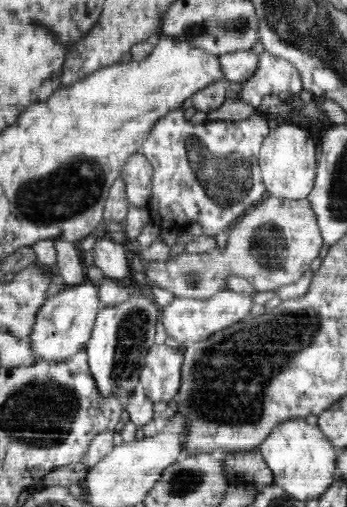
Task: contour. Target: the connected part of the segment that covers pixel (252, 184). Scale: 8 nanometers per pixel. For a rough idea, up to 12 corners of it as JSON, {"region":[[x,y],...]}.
{"region":[[264,113],[143,142],[148,222],[216,237],[265,194]]}

